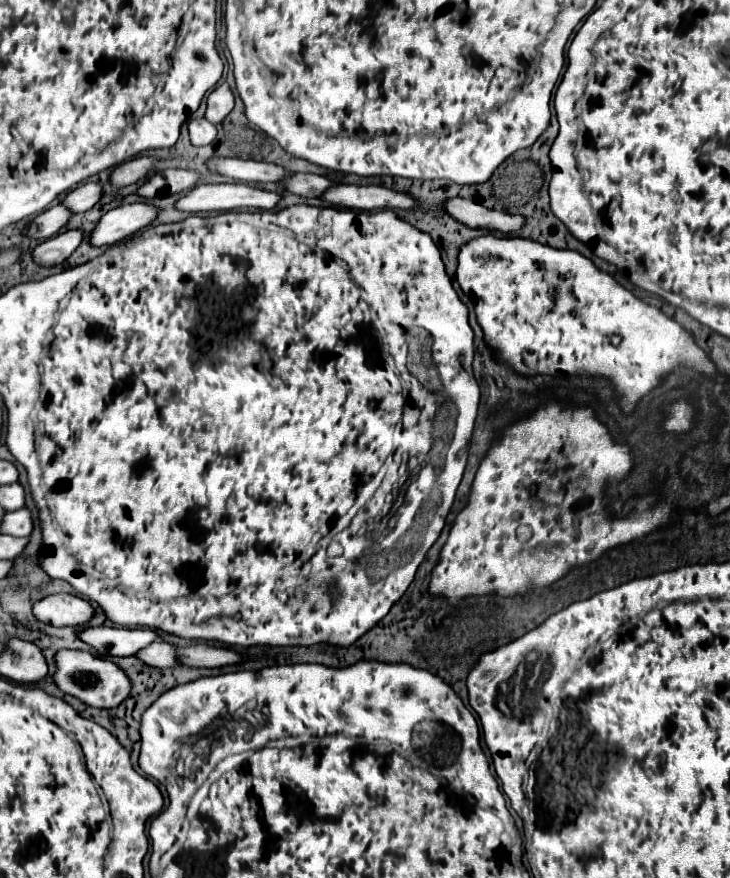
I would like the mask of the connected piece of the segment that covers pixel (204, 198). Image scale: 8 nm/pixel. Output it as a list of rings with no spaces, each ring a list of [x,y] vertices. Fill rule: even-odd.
[[[221,183],[221,185],[197,185],[183,199],[177,201],[177,209],[189,213],[207,211],[233,211],[241,207],[275,209],[283,197],[265,189],[249,187],[247,183]]]

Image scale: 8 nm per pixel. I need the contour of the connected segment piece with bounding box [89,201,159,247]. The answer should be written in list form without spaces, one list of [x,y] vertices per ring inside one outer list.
[[[143,201],[143,203],[121,205],[101,217],[89,239],[97,247],[113,245],[143,231],[147,225],[155,223],[157,217],[159,217],[159,207],[153,203]]]

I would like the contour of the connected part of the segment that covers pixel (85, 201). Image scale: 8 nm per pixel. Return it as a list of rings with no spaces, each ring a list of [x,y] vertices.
[[[85,183],[67,195],[63,205],[67,205],[75,213],[83,213],[83,211],[89,211],[93,205],[97,205],[101,197],[103,197],[101,183]]]

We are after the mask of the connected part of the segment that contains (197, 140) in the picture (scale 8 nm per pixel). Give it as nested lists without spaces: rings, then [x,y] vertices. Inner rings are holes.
[[[201,117],[201,119],[193,119],[189,123],[189,135],[191,135],[193,145],[209,145],[215,139],[217,129],[211,121]]]

